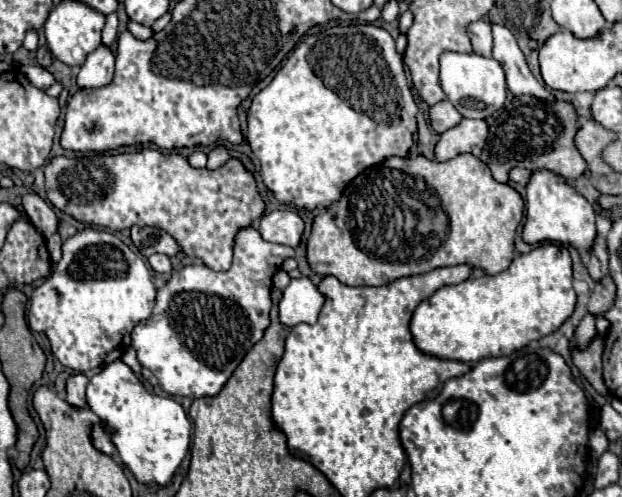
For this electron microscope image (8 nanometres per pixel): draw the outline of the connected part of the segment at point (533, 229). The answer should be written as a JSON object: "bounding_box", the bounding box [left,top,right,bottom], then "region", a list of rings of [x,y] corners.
{"bounding_box":[522,169,596,249],"region":[[[536,169],[530,173],[526,185],[526,221],[522,229],[522,239],[530,245],[542,241],[568,243],[576,249],[590,249],[596,237],[596,213],[592,205],[580,195],[572,185],[568,185],[560,175],[548,169]]]}

